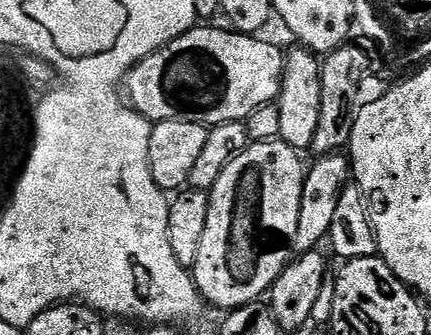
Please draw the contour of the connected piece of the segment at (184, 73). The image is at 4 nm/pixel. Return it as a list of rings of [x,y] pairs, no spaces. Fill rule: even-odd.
[[[214,26],[190,28],[133,68],[126,79],[126,91],[135,111],[153,123],[179,120],[213,126],[237,120],[244,122],[253,112],[260,110],[260,106],[277,101],[282,88],[282,72],[286,69],[283,49],[266,40],[258,40],[262,38],[254,34],[235,32],[226,26],[210,27]]]

